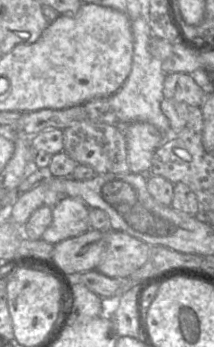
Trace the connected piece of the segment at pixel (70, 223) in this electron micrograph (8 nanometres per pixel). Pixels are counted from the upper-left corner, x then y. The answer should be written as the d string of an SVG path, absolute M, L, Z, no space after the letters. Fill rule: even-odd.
M63 197L52 208L52 222L42 235L42 240L57 244L90 230L90 208L81 200Z

